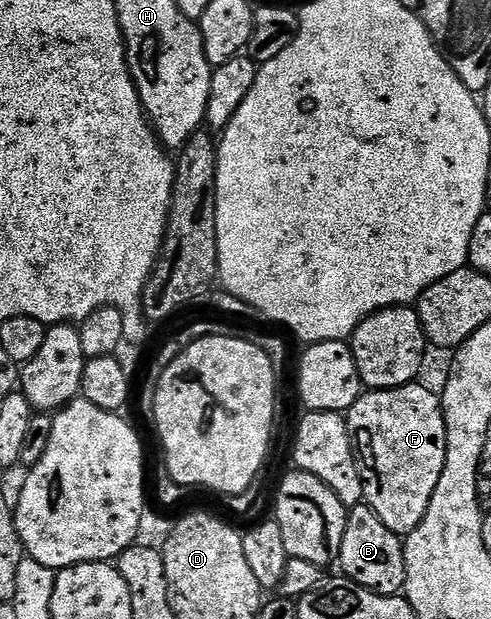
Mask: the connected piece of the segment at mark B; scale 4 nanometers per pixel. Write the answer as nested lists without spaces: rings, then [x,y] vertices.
[[[365,502],[357,504],[346,513],[344,542],[340,542],[337,563],[342,564],[341,575],[345,579],[381,596],[396,596],[405,589],[406,549],[403,537],[388,530],[388,526],[380,522],[380,518]]]

